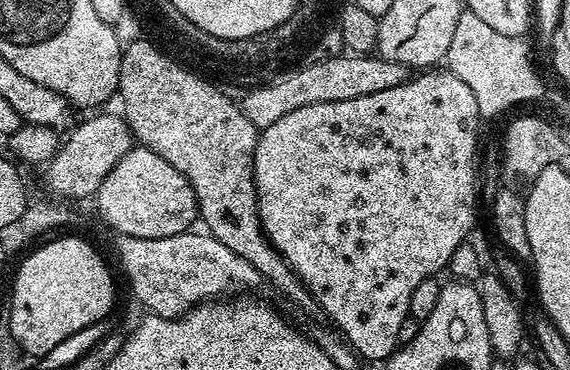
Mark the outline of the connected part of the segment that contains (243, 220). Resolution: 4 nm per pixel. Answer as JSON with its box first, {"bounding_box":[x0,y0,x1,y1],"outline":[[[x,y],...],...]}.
{"bounding_box":[118,45,317,313],"outline":[[[135,45],[124,48],[126,61],[121,62],[119,69],[118,101],[123,101],[122,117],[126,118],[134,141],[149,148],[169,160],[177,172],[181,172],[191,181],[195,199],[199,205],[198,217],[204,222],[206,233],[211,234],[225,248],[233,248],[237,256],[249,260],[257,268],[260,279],[272,282],[291,302],[296,302],[305,313],[317,310],[315,297],[307,290],[303,281],[295,275],[295,269],[287,263],[279,249],[268,240],[263,232],[263,221],[259,218],[259,197],[255,191],[255,149],[259,143],[260,131],[248,125],[247,115],[242,109],[235,109],[227,99],[197,82],[190,74],[176,69],[167,58],[160,57],[149,45]]]}

